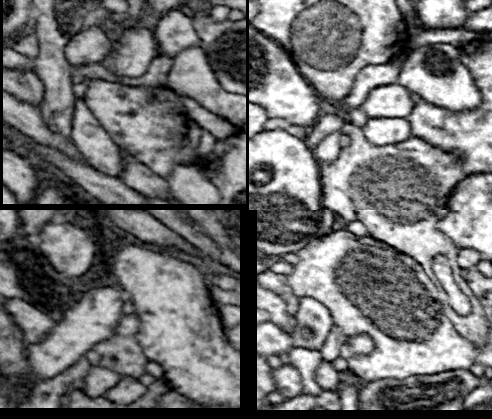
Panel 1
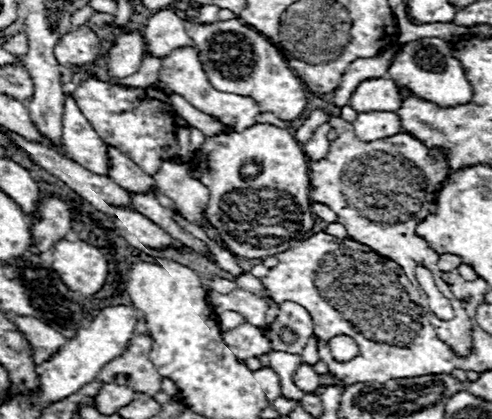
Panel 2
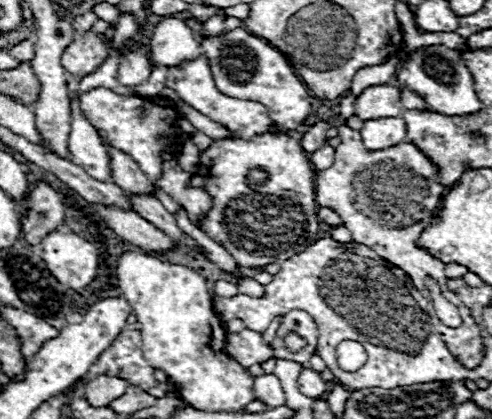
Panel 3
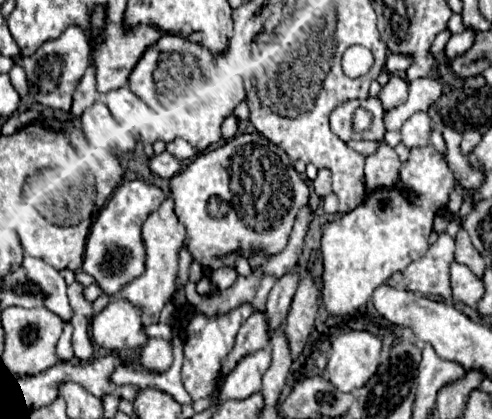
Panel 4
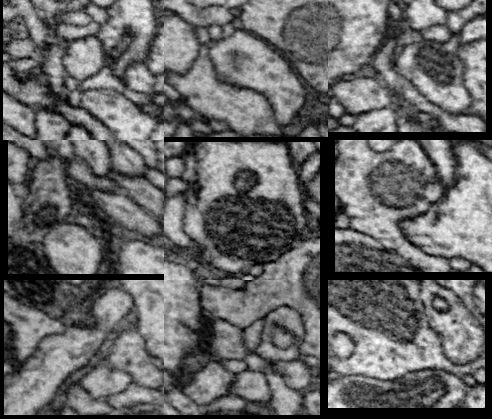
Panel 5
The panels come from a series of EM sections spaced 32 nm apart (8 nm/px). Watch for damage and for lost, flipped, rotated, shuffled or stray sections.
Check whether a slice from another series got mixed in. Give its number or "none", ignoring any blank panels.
none

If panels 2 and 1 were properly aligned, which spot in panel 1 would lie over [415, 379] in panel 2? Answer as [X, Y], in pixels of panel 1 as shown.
[434, 376]

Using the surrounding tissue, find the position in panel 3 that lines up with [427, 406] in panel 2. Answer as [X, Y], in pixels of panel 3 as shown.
[435, 413]

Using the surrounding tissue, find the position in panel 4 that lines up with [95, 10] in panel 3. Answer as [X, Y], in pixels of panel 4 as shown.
[109, 412]

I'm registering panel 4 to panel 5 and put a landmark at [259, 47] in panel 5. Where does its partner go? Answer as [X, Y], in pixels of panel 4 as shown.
[96, 243]

